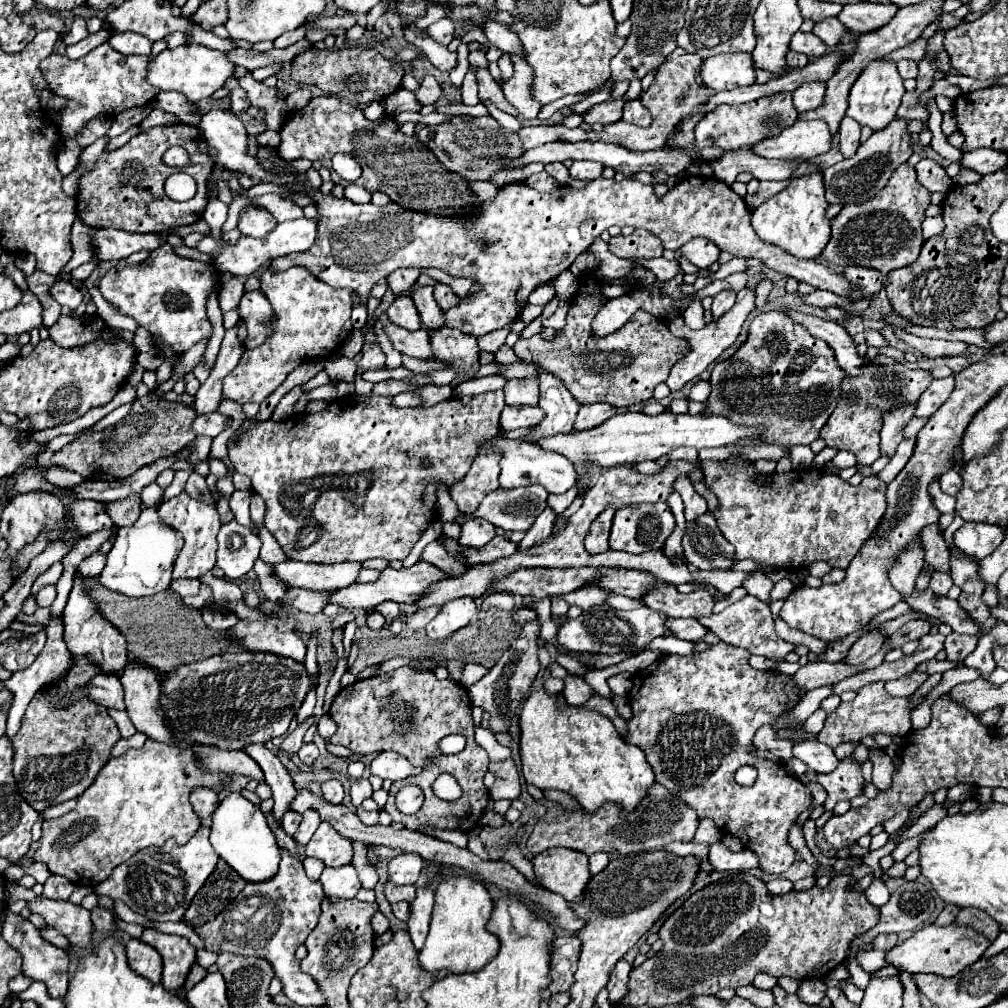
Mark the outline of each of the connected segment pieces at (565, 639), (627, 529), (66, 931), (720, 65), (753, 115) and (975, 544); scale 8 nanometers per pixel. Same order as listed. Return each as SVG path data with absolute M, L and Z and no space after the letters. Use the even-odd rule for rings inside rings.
M608 603L600 607L590 607L588 611L582 611L580 617L568 619L566 623L560 625L556 641L572 651L588 651L588 653L620 653L620 651L634 651L650 643L654 637L664 635L666 631L666 621L668 615L660 615L660 611L652 611L648 607L634 609L634 611L618 611L610 607ZM610 635L622 635L626 639L624 645L610 645L604 641L604 637Z
M638 503L628 505L616 511L612 531L610 531L610 549L620 549L628 553L644 553L652 549L662 549L668 535L674 531L676 521L668 503Z
M42 899L30 901L28 907L32 913L40 913L50 927L68 937L72 945L84 949L92 947L94 925L90 921L90 911L84 909L82 905L72 905L70 901L60 903L52 899Z
M724 53L704 61L702 79L716 91L748 87L756 83L756 67L752 53Z
M776 93L768 97L760 97L750 103L742 105L718 105L716 111L710 111L700 119L700 123L694 129L696 135L696 149L718 145L724 151L730 149L748 149L752 143L758 143L760 139L778 135L784 127L790 127L798 117L798 111L792 105L792 93Z
M964 523L960 529L954 531L954 545L976 557L982 559L990 555L1002 541L1004 541L1004 529L992 525L992 523Z

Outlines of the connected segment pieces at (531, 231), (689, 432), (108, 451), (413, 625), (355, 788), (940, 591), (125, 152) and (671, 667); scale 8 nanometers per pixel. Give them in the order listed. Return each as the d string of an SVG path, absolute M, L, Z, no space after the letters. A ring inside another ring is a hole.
M700 175L680 179L662 197L656 197L650 185L632 179L616 183L614 179L600 177L584 189L560 185L550 193L540 193L524 183L508 183L498 189L492 201L482 201L474 205L472 211L448 217L410 211L394 201L378 207L374 203L352 203L344 197L336 199L320 191L308 191L308 195L320 209L318 237L322 239L306 253L274 259L270 269L284 271L294 265L304 265L330 287L354 289L360 298L351 312L354 329L363 328L367 321L368 291L392 271L406 267L438 267L452 277L466 277L480 285L476 293L460 297L458 305L444 311L448 327L474 337L502 329L518 319L516 315L528 305L528 295L536 287L554 281L612 225L652 231L662 241L664 249L672 251L678 251L694 237L704 237L716 243L720 251L728 251L734 257L756 257L766 267L796 277L812 287L828 289L844 297L854 289L844 275L830 267L812 259L796 259L780 247L764 243L750 225L750 211L744 199L726 183L702 179Z
M664 411L662 415L646 415L646 413L616 413L612 419L588 431L570 431L554 437L544 437L538 445L546 451L556 451L564 455L570 463L590 463L600 469L610 469L616 465L634 465L646 459L658 459L672 451L674 447L724 447L732 445L744 437L758 437L758 427L738 427L724 417L718 415L674 415Z
M154 393L138 397L132 403L130 413L116 425L110 425L100 433L76 437L70 445L62 447L56 453L46 451L40 455L38 463L40 465L52 463L56 467L66 467L70 471L84 475L84 479L100 479L100 481L124 479L134 471L138 471L140 467L180 451L196 437L194 431L188 427L190 421L194 419L194 409L180 401L166 401L166 403L162 401L164 399L156 397Z
M440 607L420 609L420 611L416 611L416 613L412 613L412 615L406 617L406 627L412 629L412 631L416 631L416 629L424 629L424 627L430 623L430 619L434 619L434 615L436 615L438 611L440 611Z
M356 779L352 783L352 789L350 789L350 801L354 807L360 807L364 799L368 799L372 795L372 787L370 787L370 781L368 779Z
M934 571L932 573L932 579L930 579L930 589L936 593L936 595L948 595L948 589L952 587L952 577L948 573L940 573L940 571Z
M176 123L168 127L154 127L146 133L134 135L126 145L116 149L110 155L102 155L94 169L82 177L78 191L78 217L90 227L114 227L128 233L150 233L164 231L180 225L190 225L202 219L202 213L208 203L208 177L212 175L214 161L208 155L208 143L204 143L204 135L196 125ZM180 145L188 151L188 155L198 153L198 205L176 203L164 193L164 181L186 167L168 167L162 161L166 149Z
M718 643L718 645L712 645L710 649L706 651L700 651L700 653L694 653L690 657L680 657L680 655L664 655L660 657L658 661L654 661L648 669L640 671L634 675L634 687L630 689L628 693L628 701L630 701L630 707L632 707L632 717L626 721L628 725L628 731L624 735L624 741L626 743L632 743L632 745L638 745L644 753L646 753L646 761L652 765L654 773L656 773L656 783L664 785L672 795L676 795L678 799L682 799L688 807L692 807L696 813L698 813L698 819L712 819L716 823L718 829L722 829L724 833L728 835L734 835L738 837L746 849L754 851L760 859L760 869L766 871L766 873L784 873L792 863L794 863L794 851L792 847L788 845L786 837L788 837L788 829L790 825L798 819L798 815L802 811L806 811L810 805L812 805L812 793L808 791L808 787L804 783L800 783L796 777L792 777L782 763L774 763L770 759L760 759L752 753L752 737L756 733L758 727L762 725L772 725L776 721L778 715L782 715L784 711L790 711L802 697L804 697L804 691L796 687L796 683L792 681L790 675L782 675L782 673L776 673L776 671L758 671L758 669L752 669L748 665L748 657L750 653L742 651L742 649L736 649L732 645L726 645L726 643ZM742 765L754 765L758 769L758 779L754 785L750 787L742 787L742 785L736 785L734 781L734 773L738 771L738 767Z

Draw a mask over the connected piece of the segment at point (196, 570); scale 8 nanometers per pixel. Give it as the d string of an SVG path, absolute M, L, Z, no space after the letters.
M182 491L178 497L162 503L158 507L158 515L162 523L170 525L172 529L180 531L184 537L184 547L176 557L172 579L182 579L182 577L200 577L208 573L214 567L214 555L216 555L216 535L220 529L220 517L214 505L206 505L202 501L192 499L186 491Z

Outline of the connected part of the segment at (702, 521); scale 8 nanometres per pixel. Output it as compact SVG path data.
M708 511L696 521L686 523L682 549L686 561L698 569L730 569L734 561L732 545L724 539Z

